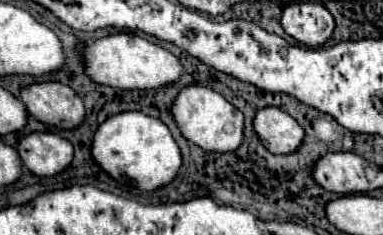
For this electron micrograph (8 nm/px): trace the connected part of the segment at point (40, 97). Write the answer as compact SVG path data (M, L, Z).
M46 81L22 87L20 99L32 117L36 117L44 125L58 129L78 127L86 113L84 103L74 93L74 89L60 81Z

